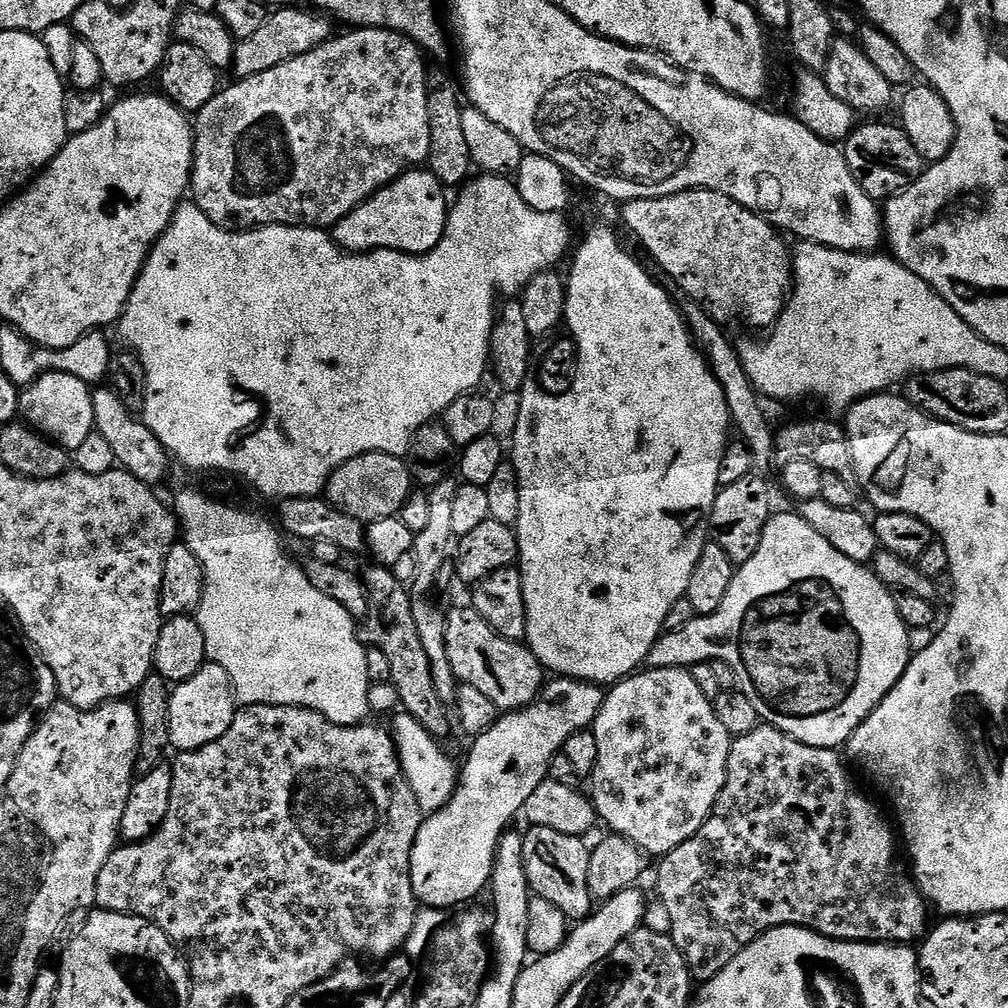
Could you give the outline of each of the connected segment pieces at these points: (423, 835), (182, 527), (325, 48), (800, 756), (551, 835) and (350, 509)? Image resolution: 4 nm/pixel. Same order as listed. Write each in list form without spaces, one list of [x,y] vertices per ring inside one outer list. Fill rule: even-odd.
[[[552,678],[545,683],[541,693],[524,708],[514,712],[501,715],[494,723],[492,723],[485,732],[480,736],[475,737],[471,741],[472,749],[468,752],[468,761],[465,762],[464,768],[459,769],[458,783],[452,797],[448,799],[448,803],[443,808],[439,808],[437,812],[431,813],[421,823],[416,841],[412,847],[412,857],[410,858],[410,874],[412,875],[412,885],[414,886],[414,894],[417,901],[425,908],[438,908],[441,910],[449,910],[448,908],[456,908],[459,904],[468,904],[480,891],[489,887],[492,879],[492,866],[496,863],[496,850],[500,847],[500,839],[503,838],[504,833],[509,831],[511,822],[515,816],[519,817],[524,811],[526,806],[526,798],[530,798],[530,794],[534,794],[534,790],[538,790],[538,786],[542,781],[549,779],[548,767],[552,761],[552,757],[557,755],[563,749],[564,743],[570,739],[575,732],[583,732],[591,729],[592,725],[596,722],[596,716],[600,712],[602,703],[602,692],[595,684],[586,684],[583,680],[569,680],[567,678]]]
[[[192,488],[177,494],[174,511],[179,531],[182,533],[182,542],[192,551],[194,558],[198,558],[204,571],[204,593],[202,602],[194,613],[194,618],[198,622],[198,626],[202,630],[202,638],[206,642],[206,657],[211,663],[222,666],[222,670],[226,670],[226,674],[230,674],[232,691],[235,692],[237,701],[244,706],[250,704],[298,706],[314,710],[335,724],[351,726],[361,723],[369,715],[368,686],[370,681],[366,670],[366,644],[365,641],[363,644],[356,637],[357,621],[352,619],[345,608],[338,606],[338,602],[333,602],[330,598],[326,598],[326,594],[321,594],[310,582],[310,578],[306,578],[303,567],[299,563],[295,564],[284,553],[285,537],[282,535],[281,529],[273,521],[272,525],[260,512],[247,512],[246,509],[235,508],[232,504],[219,504],[218,501],[211,500],[206,493],[195,492]]]
[[[356,28],[348,30],[345,36],[340,34],[333,35],[332,39],[310,50],[310,54],[302,54],[298,58],[290,58],[290,62],[282,62],[282,66],[274,66],[274,70],[266,70],[262,74],[254,74],[245,80],[237,79],[236,84],[229,88],[221,87],[217,91],[216,97],[212,99],[205,108],[194,116],[194,139],[192,141],[192,182],[190,185],[190,196],[196,205],[204,211],[206,218],[214,221],[219,228],[229,230],[251,230],[257,226],[267,226],[269,224],[285,224],[291,228],[319,228],[321,230],[331,230],[335,228],[336,223],[346,214],[350,214],[364,200],[369,200],[379,188],[385,188],[390,182],[409,170],[416,170],[427,161],[428,155],[431,154],[430,148],[430,117],[427,113],[427,76],[429,69],[424,66],[426,61],[425,53],[411,40],[406,38],[401,32],[391,32],[388,28]]]
[[[758,726],[754,730],[750,730],[750,734],[742,734],[735,737],[732,741],[732,749],[730,750],[730,758],[728,759],[728,773],[726,774],[726,782],[722,786],[720,796],[716,799],[716,807],[706,818],[706,822],[700,827],[692,837],[686,842],[682,842],[676,847],[673,852],[669,852],[667,856],[659,861],[660,869],[656,872],[656,892],[660,895],[658,900],[659,907],[666,910],[666,914],[670,918],[671,938],[674,946],[682,954],[682,958],[686,962],[689,972],[692,973],[693,981],[707,982],[715,978],[715,976],[728,965],[734,957],[743,949],[752,944],[764,932],[770,931],[772,928],[808,928],[812,932],[817,932],[819,936],[826,936],[829,940],[847,940],[849,942],[867,942],[869,944],[903,944],[905,946],[915,945],[917,942],[923,941],[926,933],[929,931],[930,923],[928,924],[928,912],[930,913],[929,905],[926,903],[923,896],[920,895],[920,889],[907,875],[900,873],[900,868],[896,865],[896,844],[898,848],[898,840],[892,837],[893,825],[880,817],[880,812],[876,809],[876,804],[868,796],[863,796],[856,789],[856,784],[852,781],[852,776],[848,773],[849,765],[843,764],[840,761],[841,753],[835,748],[815,748],[814,746],[806,746],[802,742],[798,742],[793,736],[786,736],[778,729],[771,726]]]
[[[529,827],[527,831],[523,833],[524,873],[528,879],[529,889],[539,899],[554,902],[554,906],[558,906],[558,910],[562,910],[562,914],[573,921],[579,922],[585,916],[591,916],[594,911],[594,901],[588,889],[588,863],[592,857],[589,845],[584,845],[585,841],[579,836],[558,834],[558,830]]]
[[[367,452],[358,458],[350,458],[350,462],[338,466],[338,470],[332,472],[326,499],[342,514],[367,526],[382,518],[399,516],[406,498],[413,491],[414,481],[407,459],[394,452]]]

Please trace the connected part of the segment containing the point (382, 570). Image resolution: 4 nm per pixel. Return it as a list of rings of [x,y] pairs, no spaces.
[[[372,566],[372,569],[369,570],[368,573],[363,573],[362,579],[364,581],[364,587],[368,591],[368,614],[367,619],[369,621],[372,620],[372,641],[370,640],[371,647],[377,648],[378,650],[382,650],[382,654],[386,654],[387,661],[390,662],[390,674],[392,675],[390,683],[396,687],[398,690],[398,698],[400,699],[400,708],[403,709],[405,713],[409,716],[413,716],[414,719],[419,722],[421,728],[424,729],[425,733],[428,733],[431,736],[435,736],[437,738],[444,738],[444,735],[448,732],[448,716],[450,720],[450,712],[446,709],[445,701],[441,700],[440,695],[438,694],[438,690],[434,686],[434,678],[432,677],[432,671],[430,670],[430,658],[426,654],[426,646],[422,646],[422,638],[418,638],[418,626],[414,622],[414,610],[412,609],[412,605],[414,603],[413,597],[408,597],[408,592],[404,589],[404,584],[399,580],[398,577],[395,576],[393,569],[388,566]]]

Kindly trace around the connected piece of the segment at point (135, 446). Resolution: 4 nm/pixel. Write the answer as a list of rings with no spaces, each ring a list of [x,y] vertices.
[[[100,386],[93,391],[92,401],[94,402],[94,429],[114,450],[114,458],[117,465],[123,471],[134,474],[138,482],[149,486],[156,486],[159,480],[168,476],[168,464],[170,457],[168,451],[158,442],[158,438],[144,425],[143,419],[134,417],[133,409],[124,405],[123,400],[116,395],[115,391],[108,386]]]

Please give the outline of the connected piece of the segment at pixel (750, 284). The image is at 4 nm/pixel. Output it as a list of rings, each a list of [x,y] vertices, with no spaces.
[[[691,188],[689,192],[679,192],[673,196],[661,196],[659,200],[625,200],[619,205],[620,220],[624,223],[624,228],[648,251],[648,256],[688,295],[687,299],[693,304],[700,305],[711,320],[716,321],[721,326],[728,326],[731,320],[745,320],[752,328],[771,329],[776,321],[780,319],[785,303],[790,295],[792,286],[792,252],[789,241],[777,229],[773,228],[757,216],[755,212],[748,208],[743,208],[738,202],[726,198],[726,194],[718,194],[714,190],[705,188]]]

